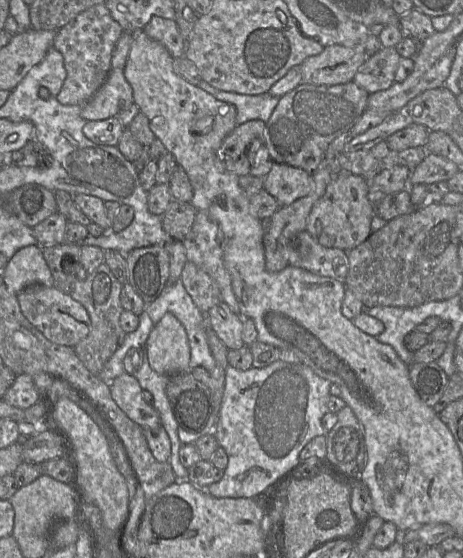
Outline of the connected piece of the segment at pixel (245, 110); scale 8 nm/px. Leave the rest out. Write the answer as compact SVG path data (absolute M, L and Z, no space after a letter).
M219 90L217 100L232 104L236 109L236 124L240 125L250 120L267 122L272 115L280 97L268 92L258 95L246 95Z

